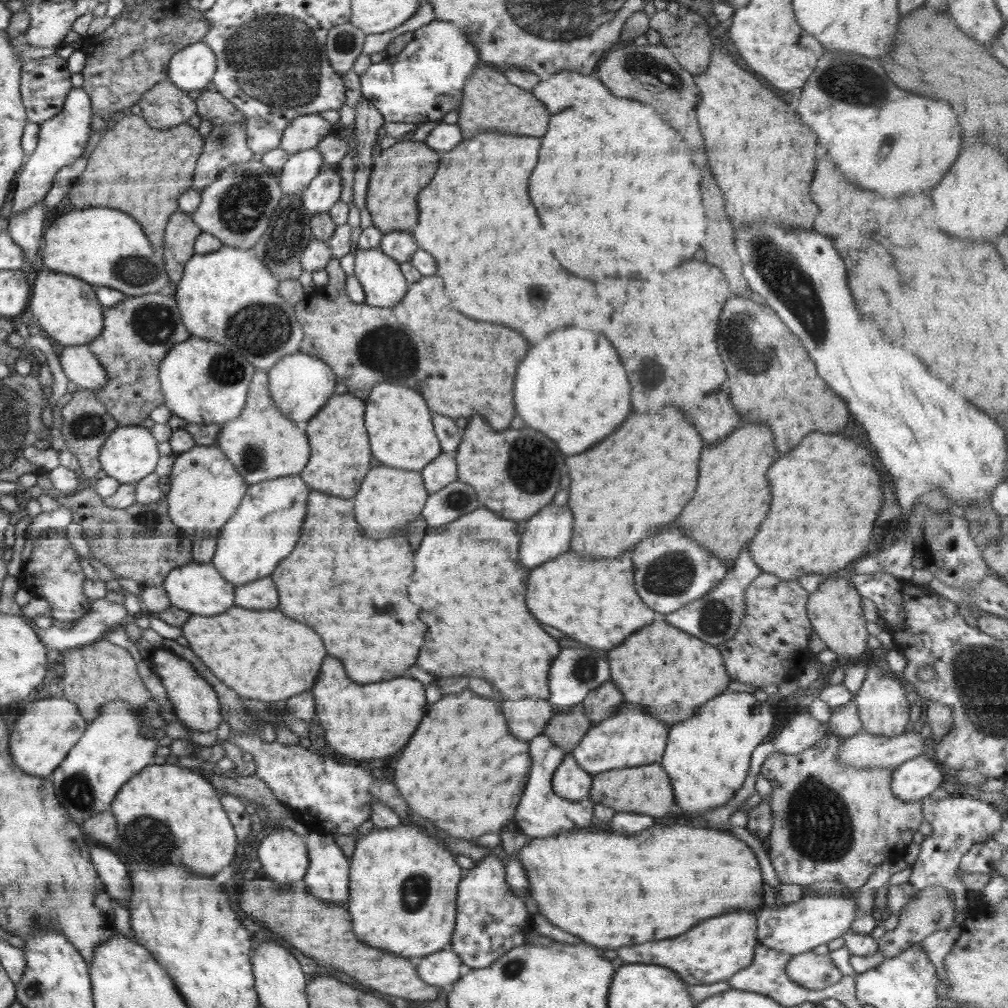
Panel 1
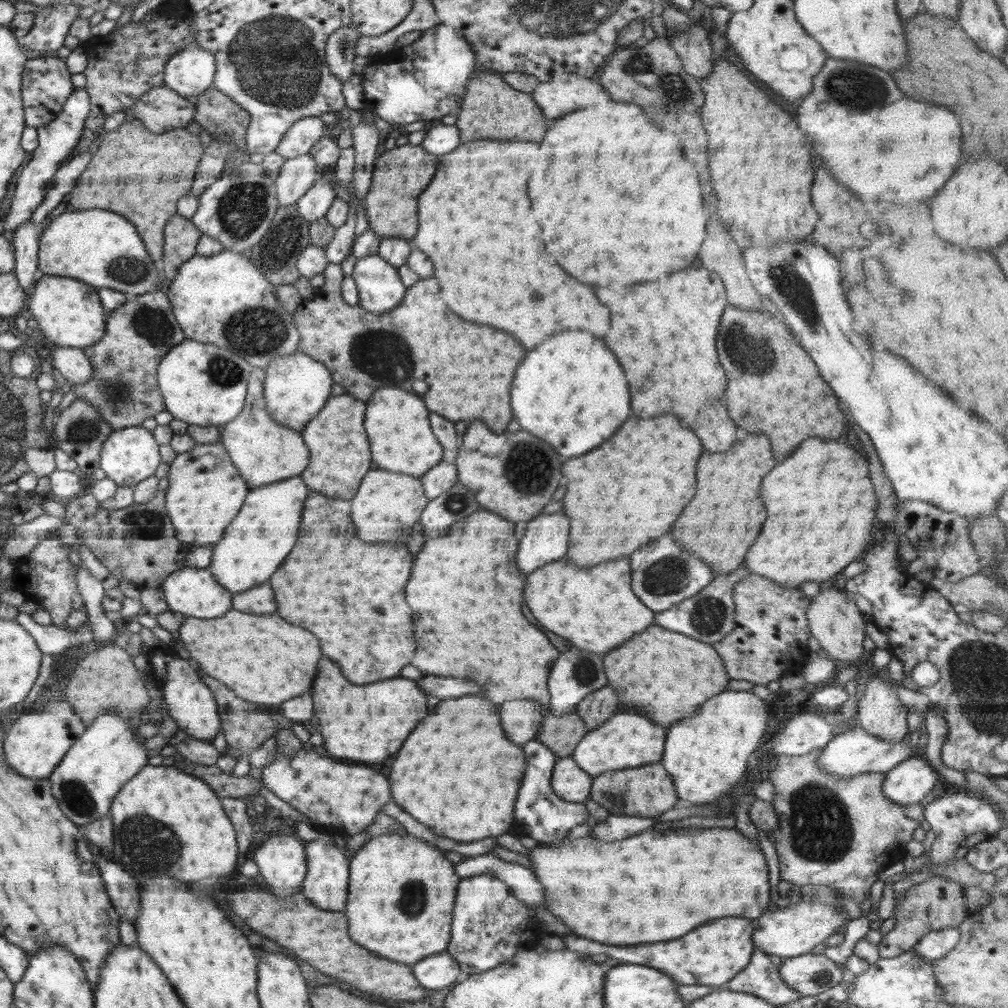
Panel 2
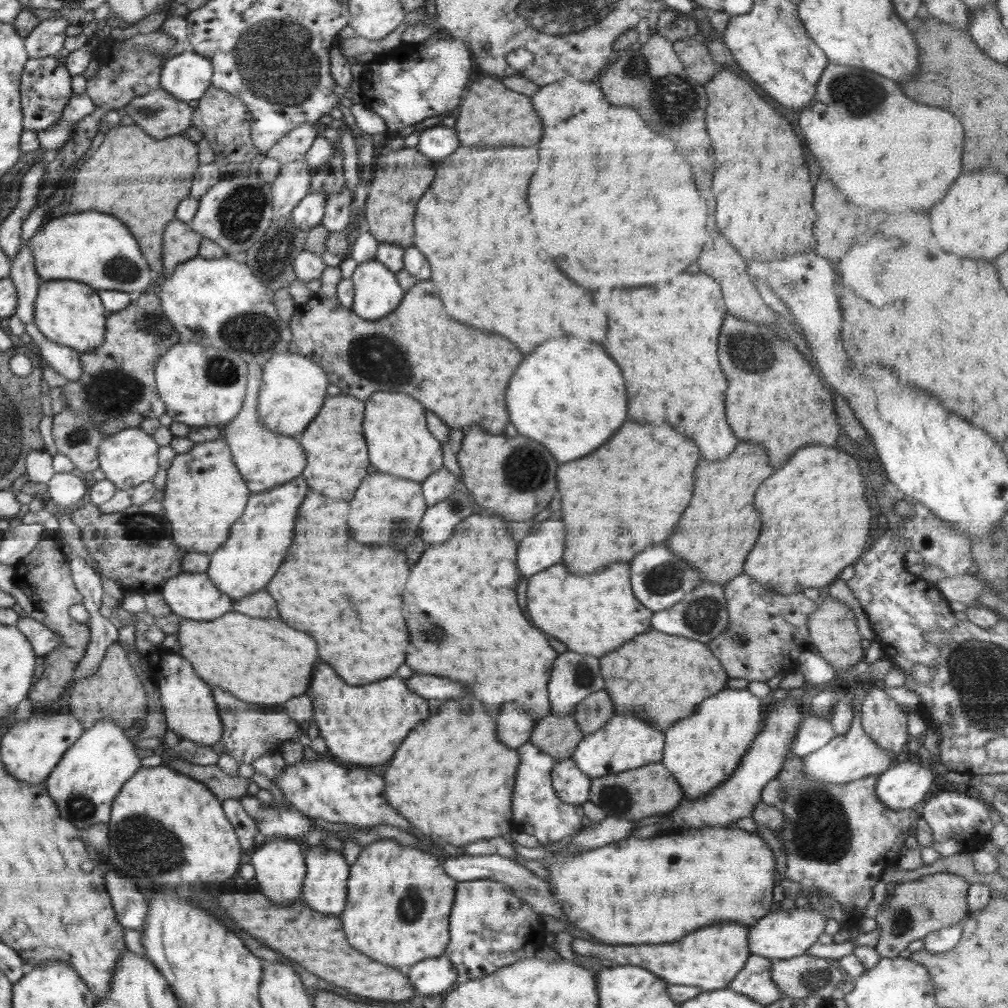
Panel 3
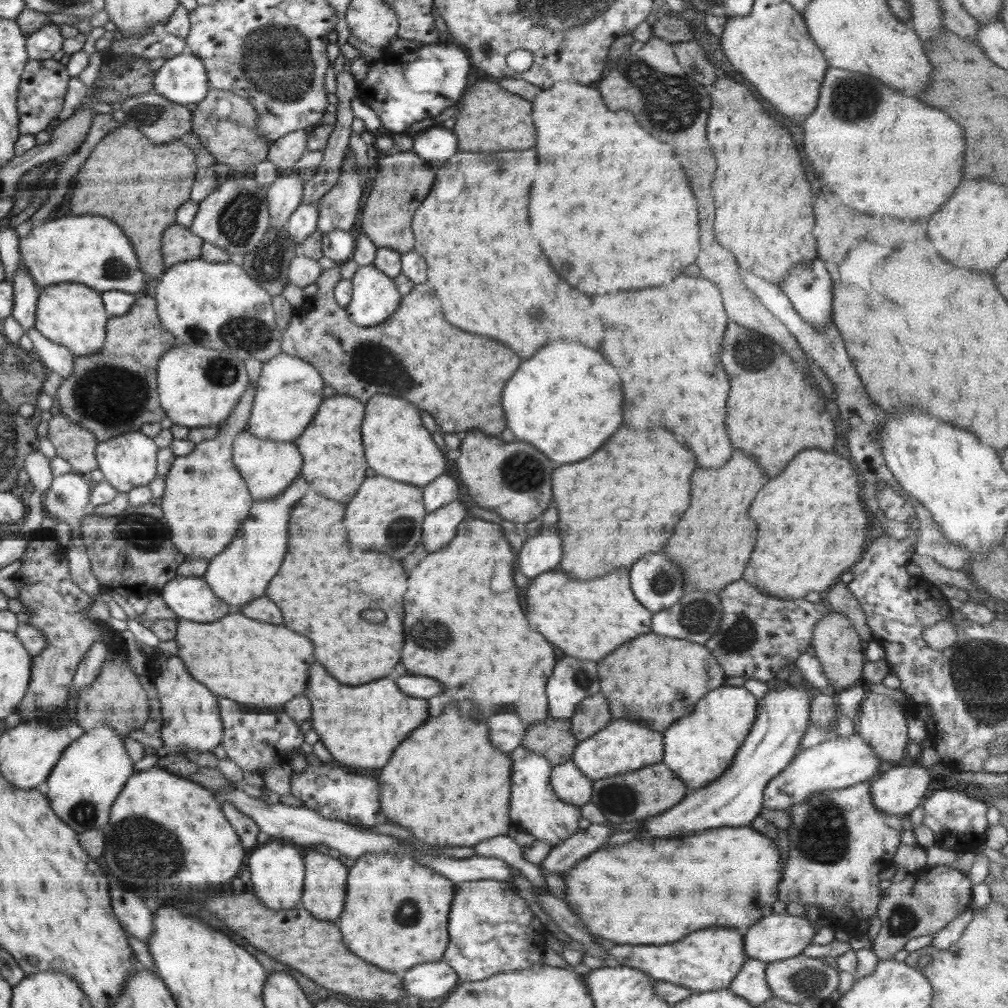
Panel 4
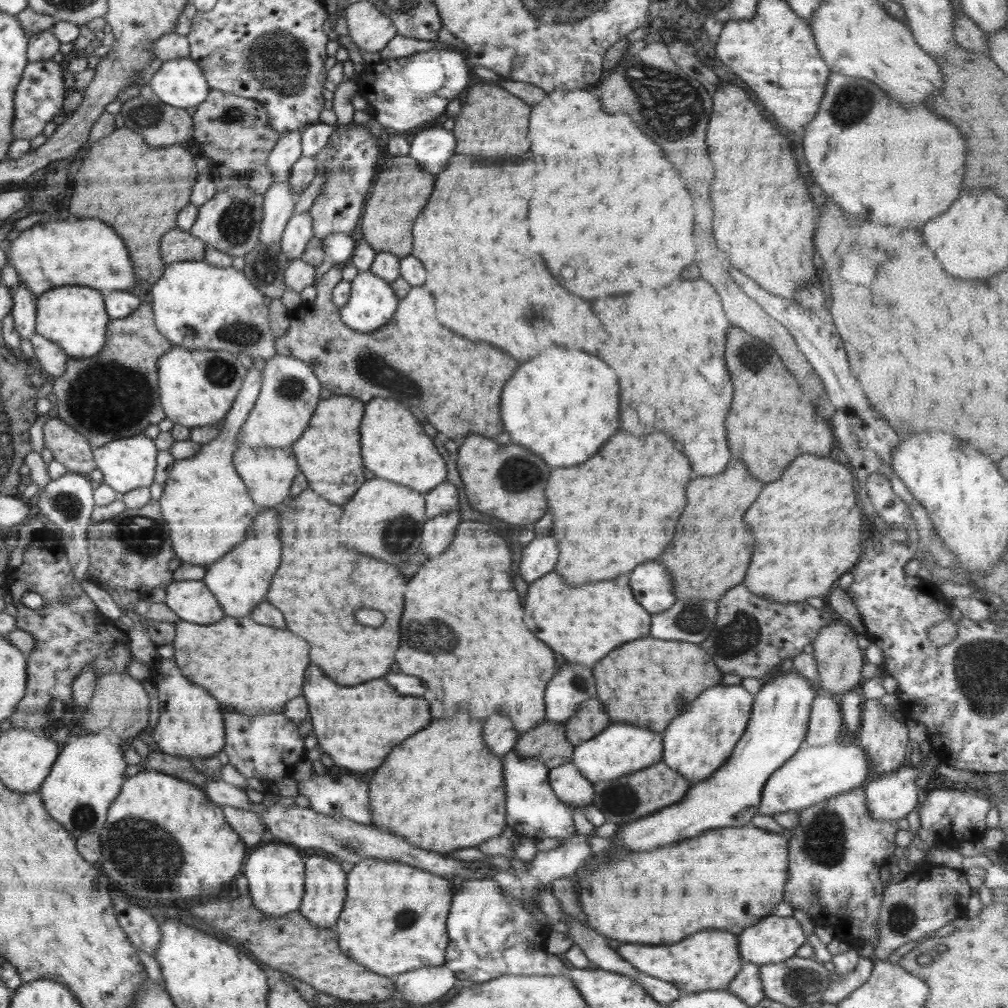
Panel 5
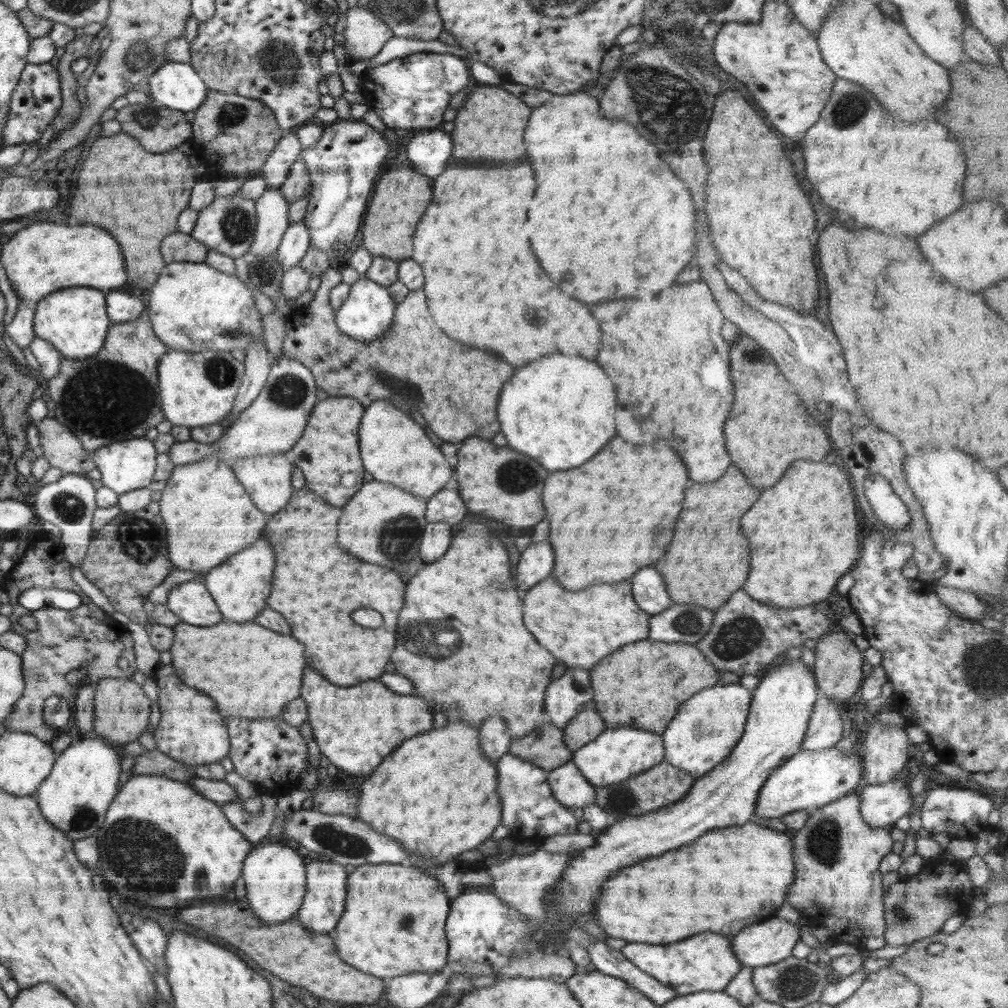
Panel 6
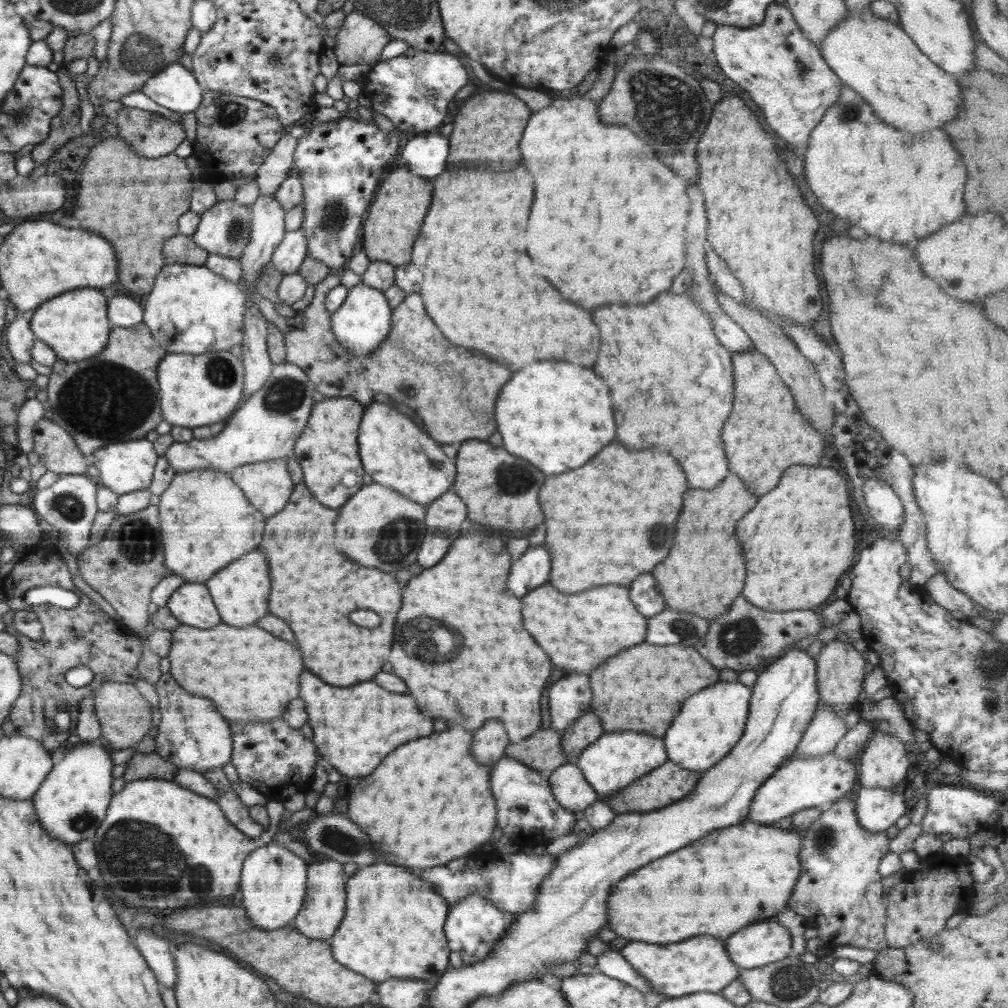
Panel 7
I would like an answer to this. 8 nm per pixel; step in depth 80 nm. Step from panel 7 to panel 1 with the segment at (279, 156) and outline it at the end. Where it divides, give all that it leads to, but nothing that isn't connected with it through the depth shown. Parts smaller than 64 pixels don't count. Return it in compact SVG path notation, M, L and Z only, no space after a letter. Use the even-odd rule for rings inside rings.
M318 113L294 118L284 130L278 148L286 151L288 155L308 150L330 135L333 127Z

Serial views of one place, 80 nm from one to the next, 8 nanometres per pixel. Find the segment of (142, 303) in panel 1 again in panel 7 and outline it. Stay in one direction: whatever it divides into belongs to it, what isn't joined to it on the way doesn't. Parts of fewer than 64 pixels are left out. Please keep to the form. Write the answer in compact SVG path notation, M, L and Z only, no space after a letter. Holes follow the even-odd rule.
M141 322L130 328L112 328L105 349L94 357L80 362L58 359L51 368L47 390L42 393L47 408L52 410L52 421L69 431L86 456L110 444L144 438L162 422L157 369L159 362L167 353L153 338L148 326Z

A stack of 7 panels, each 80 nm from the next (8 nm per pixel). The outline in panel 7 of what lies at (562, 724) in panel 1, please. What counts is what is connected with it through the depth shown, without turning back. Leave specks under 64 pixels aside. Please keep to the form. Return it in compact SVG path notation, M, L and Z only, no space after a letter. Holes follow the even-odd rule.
M541 727L528 738L510 743L504 751L504 756L509 756L533 767L539 772L550 774L559 766L567 763L566 755L561 747L562 732Z

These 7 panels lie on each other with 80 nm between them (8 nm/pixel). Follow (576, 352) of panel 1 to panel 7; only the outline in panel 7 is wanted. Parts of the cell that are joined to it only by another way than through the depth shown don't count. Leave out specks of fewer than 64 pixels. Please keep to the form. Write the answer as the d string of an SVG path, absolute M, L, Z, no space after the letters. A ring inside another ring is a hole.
M534 362L516 372L496 402L496 424L504 450L532 462L546 476L584 466L616 436L604 380L570 362Z

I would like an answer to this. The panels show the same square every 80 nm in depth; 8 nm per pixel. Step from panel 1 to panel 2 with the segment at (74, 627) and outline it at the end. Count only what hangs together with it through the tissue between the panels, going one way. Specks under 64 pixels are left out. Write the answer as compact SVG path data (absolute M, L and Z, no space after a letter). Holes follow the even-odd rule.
M19 612L15 620L33 636L34 641L41 647L42 654L57 655L64 652L68 647L89 648L94 640L92 626L87 617L82 625L74 629L62 629L52 624L47 626L38 624L27 613Z

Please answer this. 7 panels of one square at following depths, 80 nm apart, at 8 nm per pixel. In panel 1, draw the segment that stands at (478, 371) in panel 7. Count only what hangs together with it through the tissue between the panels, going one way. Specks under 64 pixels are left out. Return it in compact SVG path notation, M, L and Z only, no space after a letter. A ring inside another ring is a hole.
M332 258L325 266L328 283L315 287L312 293L295 304L297 321L303 330L299 350L320 358L336 375L336 382L344 384L348 393L363 401L380 382L396 382L400 386L414 388L418 382L426 384L422 392L430 410L446 414L450 418L480 414L489 422L492 430L508 429L510 420L516 416L512 404L512 388L518 362L528 352L528 342L516 332L502 324L478 322L452 310L452 302L444 296L444 282L438 276L424 276L409 285L402 300L390 308L356 304L346 294L346 274L339 259Z

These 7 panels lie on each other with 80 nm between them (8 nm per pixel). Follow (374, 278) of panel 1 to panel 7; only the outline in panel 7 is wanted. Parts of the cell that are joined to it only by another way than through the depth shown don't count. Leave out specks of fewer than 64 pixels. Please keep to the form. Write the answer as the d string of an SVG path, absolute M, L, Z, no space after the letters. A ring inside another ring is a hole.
M361 282L348 291L340 308L331 314L331 330L335 339L353 356L366 356L376 350L387 337L391 327L391 314L392 308L383 291Z

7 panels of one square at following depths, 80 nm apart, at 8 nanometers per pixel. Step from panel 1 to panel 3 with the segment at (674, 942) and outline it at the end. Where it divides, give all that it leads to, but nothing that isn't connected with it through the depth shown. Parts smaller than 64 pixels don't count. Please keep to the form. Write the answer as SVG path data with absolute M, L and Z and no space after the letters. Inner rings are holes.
M722 924L722 926L706 926L688 934L680 942L672 944L654 944L654 946L616 946L608 943L588 942L574 938L570 944L575 954L605 958L613 964L634 964L642 966L650 972L664 978L670 984L686 984L696 986L704 991L720 990L729 986L732 979L744 968L751 952L748 948L749 927L740 924ZM698 938L698 948L696 948Z

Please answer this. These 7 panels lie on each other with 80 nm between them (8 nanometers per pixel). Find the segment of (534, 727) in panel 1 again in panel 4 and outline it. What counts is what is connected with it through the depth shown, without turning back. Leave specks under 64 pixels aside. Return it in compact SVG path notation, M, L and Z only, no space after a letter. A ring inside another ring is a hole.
M514 711L496 714L488 720L490 730L490 742L502 752L512 752L521 744L527 730L521 718Z

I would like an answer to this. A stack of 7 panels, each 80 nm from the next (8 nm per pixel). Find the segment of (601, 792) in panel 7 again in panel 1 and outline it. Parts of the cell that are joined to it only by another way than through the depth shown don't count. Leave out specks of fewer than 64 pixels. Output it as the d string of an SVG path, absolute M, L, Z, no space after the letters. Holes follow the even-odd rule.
M622 704L610 720L607 718L593 726L570 754L578 766L594 776L607 770L629 769L656 763L664 754L666 742L668 742L668 728L660 720L638 712L638 706L630 708Z

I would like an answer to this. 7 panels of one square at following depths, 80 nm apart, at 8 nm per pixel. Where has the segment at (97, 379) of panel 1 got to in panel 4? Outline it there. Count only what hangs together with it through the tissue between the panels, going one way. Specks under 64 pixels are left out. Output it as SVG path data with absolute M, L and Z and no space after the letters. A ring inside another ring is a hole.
M31 328L26 334L33 342L33 350L41 358L42 365L46 366L49 373L56 373L66 378L74 372L74 354L69 348L49 338L42 336L35 328Z

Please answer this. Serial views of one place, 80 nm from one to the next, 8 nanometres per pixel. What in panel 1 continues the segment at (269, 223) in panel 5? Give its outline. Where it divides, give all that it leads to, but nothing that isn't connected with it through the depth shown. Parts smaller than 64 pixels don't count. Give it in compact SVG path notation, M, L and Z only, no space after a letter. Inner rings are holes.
M315 146L290 155L278 175L283 196L301 194L321 171L323 164L322 155Z

